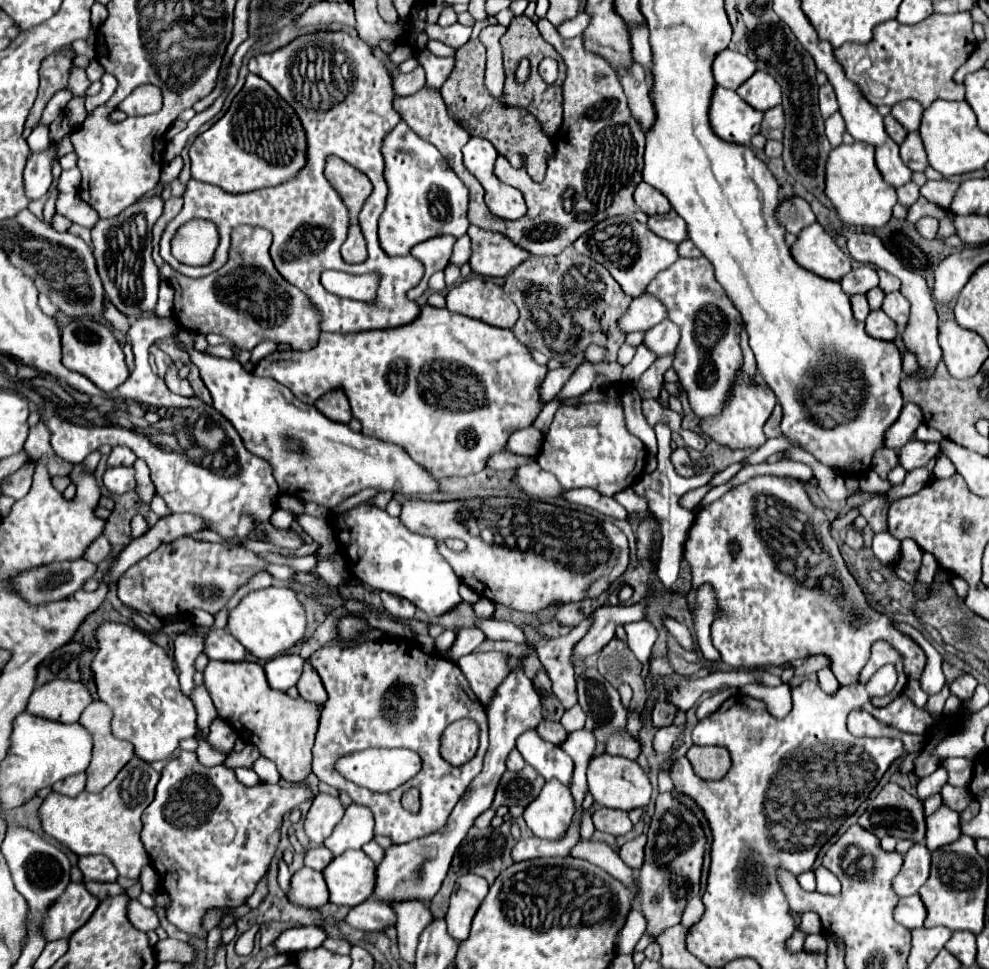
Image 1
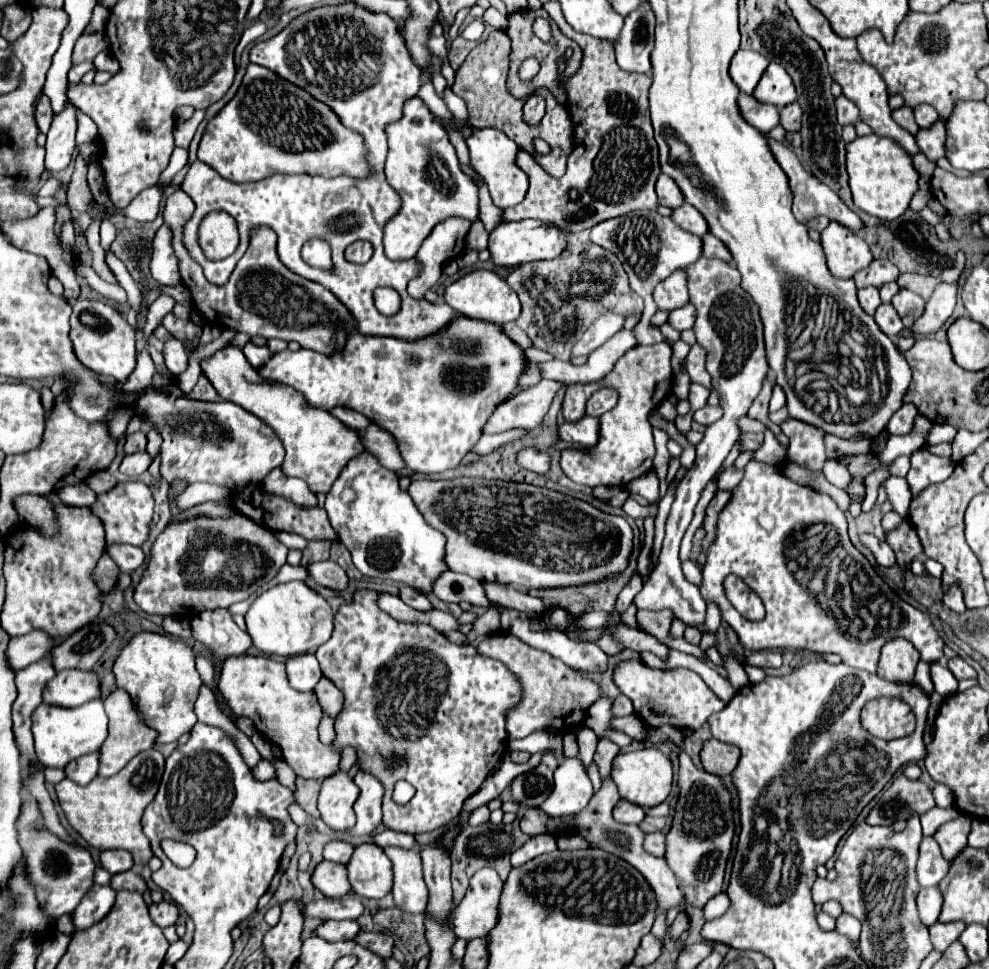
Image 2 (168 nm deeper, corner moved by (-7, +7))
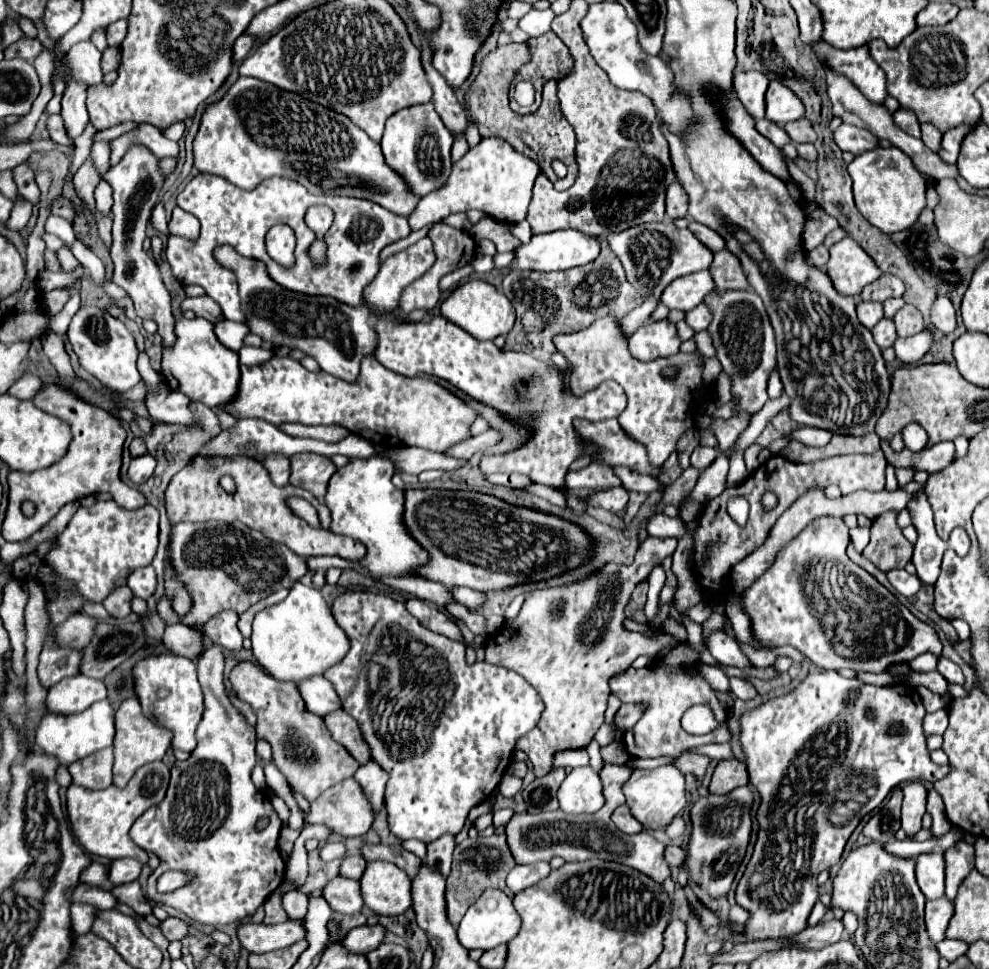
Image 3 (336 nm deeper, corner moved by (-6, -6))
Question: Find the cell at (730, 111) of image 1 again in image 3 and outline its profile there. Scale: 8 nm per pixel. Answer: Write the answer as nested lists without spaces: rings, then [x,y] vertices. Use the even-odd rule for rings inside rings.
[[[759,120],[759,122],[755,122],[755,128],[757,128],[759,134],[763,134],[765,138],[769,138],[777,148],[783,148],[785,144],[791,142],[791,138],[783,130],[783,126],[779,126],[779,124],[771,122],[771,120]]]

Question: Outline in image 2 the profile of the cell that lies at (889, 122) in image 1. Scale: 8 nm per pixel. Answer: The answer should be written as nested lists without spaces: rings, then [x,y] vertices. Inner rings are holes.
[[[900,107],[900,109],[892,111],[892,119],[894,119],[900,127],[904,127],[906,131],[910,131],[912,135],[918,133],[918,125],[916,125],[916,121],[914,121],[914,115],[912,115],[912,109],[910,109],[910,107]]]

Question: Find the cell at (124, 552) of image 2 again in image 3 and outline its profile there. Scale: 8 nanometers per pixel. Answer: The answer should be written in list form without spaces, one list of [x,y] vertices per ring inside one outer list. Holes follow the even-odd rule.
[[[147,566],[143,570],[135,570],[135,574],[131,574],[127,586],[131,588],[131,592],[137,596],[137,598],[151,598],[155,588],[157,588],[157,576],[155,576],[155,570],[153,566]]]

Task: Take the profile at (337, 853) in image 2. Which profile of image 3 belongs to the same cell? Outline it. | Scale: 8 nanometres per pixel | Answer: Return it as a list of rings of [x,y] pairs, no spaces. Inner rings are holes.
[[[345,856],[341,864],[341,876],[359,880],[367,868],[367,860],[363,856]]]

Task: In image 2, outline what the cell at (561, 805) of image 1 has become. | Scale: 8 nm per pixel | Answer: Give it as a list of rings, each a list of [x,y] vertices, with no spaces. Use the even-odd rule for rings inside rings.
[[[578,757],[562,759],[554,771],[554,789],[538,807],[548,817],[564,817],[580,813],[592,797],[592,783]]]

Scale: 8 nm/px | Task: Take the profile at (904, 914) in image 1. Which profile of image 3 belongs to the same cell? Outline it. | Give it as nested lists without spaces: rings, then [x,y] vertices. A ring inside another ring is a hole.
[[[947,898],[939,900],[927,900],[925,904],[925,924],[929,938],[937,944],[945,940],[945,930],[949,926],[949,920],[953,916],[953,902]]]

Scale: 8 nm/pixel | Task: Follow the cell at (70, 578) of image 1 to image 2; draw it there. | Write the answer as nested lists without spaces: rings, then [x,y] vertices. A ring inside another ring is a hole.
[[[104,553],[104,555],[98,559],[98,563],[96,563],[94,571],[92,571],[92,579],[94,579],[94,583],[100,587],[100,591],[108,593],[108,591],[114,587],[118,573],[120,573],[120,571],[118,571],[116,563]]]

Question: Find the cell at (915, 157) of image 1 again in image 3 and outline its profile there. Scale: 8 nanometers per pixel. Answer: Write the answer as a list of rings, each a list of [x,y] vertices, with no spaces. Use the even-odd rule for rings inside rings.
[[[955,126],[951,130],[947,130],[943,134],[943,142],[941,142],[941,152],[939,156],[945,160],[945,162],[951,162],[955,164],[957,162],[957,156],[959,156],[959,150],[961,150],[961,142],[963,138],[973,130],[973,126]]]

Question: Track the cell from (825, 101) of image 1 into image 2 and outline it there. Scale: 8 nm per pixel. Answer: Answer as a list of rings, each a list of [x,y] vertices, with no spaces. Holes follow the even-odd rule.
[[[844,95],[836,97],[836,113],[838,113],[838,123],[840,125],[848,125],[848,123],[858,121],[856,105],[852,101],[848,101],[848,97],[844,97]]]

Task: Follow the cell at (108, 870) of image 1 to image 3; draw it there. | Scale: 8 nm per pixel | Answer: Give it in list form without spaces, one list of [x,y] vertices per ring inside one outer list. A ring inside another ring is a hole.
[[[121,858],[121,860],[113,860],[111,868],[109,868],[109,880],[119,886],[119,884],[129,884],[133,880],[137,880],[141,874],[141,862],[135,858]]]

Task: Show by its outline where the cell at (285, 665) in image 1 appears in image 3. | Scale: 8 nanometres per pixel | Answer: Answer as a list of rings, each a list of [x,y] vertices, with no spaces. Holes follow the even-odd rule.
[[[323,676],[311,678],[311,682],[303,682],[303,686],[299,686],[299,690],[301,690],[301,696],[303,696],[309,712],[313,712],[313,714],[327,716],[341,708],[341,700],[339,700],[333,684]]]

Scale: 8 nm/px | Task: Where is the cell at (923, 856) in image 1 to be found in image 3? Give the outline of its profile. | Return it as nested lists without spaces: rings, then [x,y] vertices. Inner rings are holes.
[[[929,852],[917,858],[915,868],[917,884],[925,898],[943,898],[945,896],[945,858],[943,852]]]

